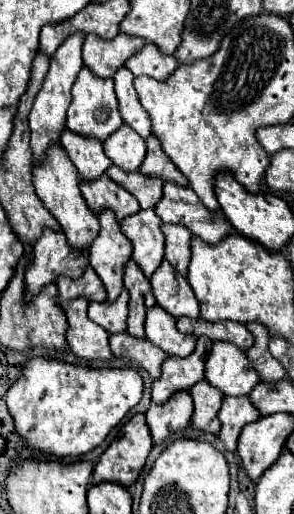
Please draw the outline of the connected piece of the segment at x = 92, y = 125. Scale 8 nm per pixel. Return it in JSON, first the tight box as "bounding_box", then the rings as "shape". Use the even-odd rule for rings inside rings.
{"bounding_box":[67,68,123,142],"shape":[[[83,68],[79,72],[75,84],[73,84],[71,94],[73,94],[73,102],[67,110],[67,128],[71,132],[103,142],[123,124],[123,120],[119,116],[119,110],[117,110],[117,98],[115,98],[111,78],[97,78],[97,76],[91,74],[91,70]]]}

